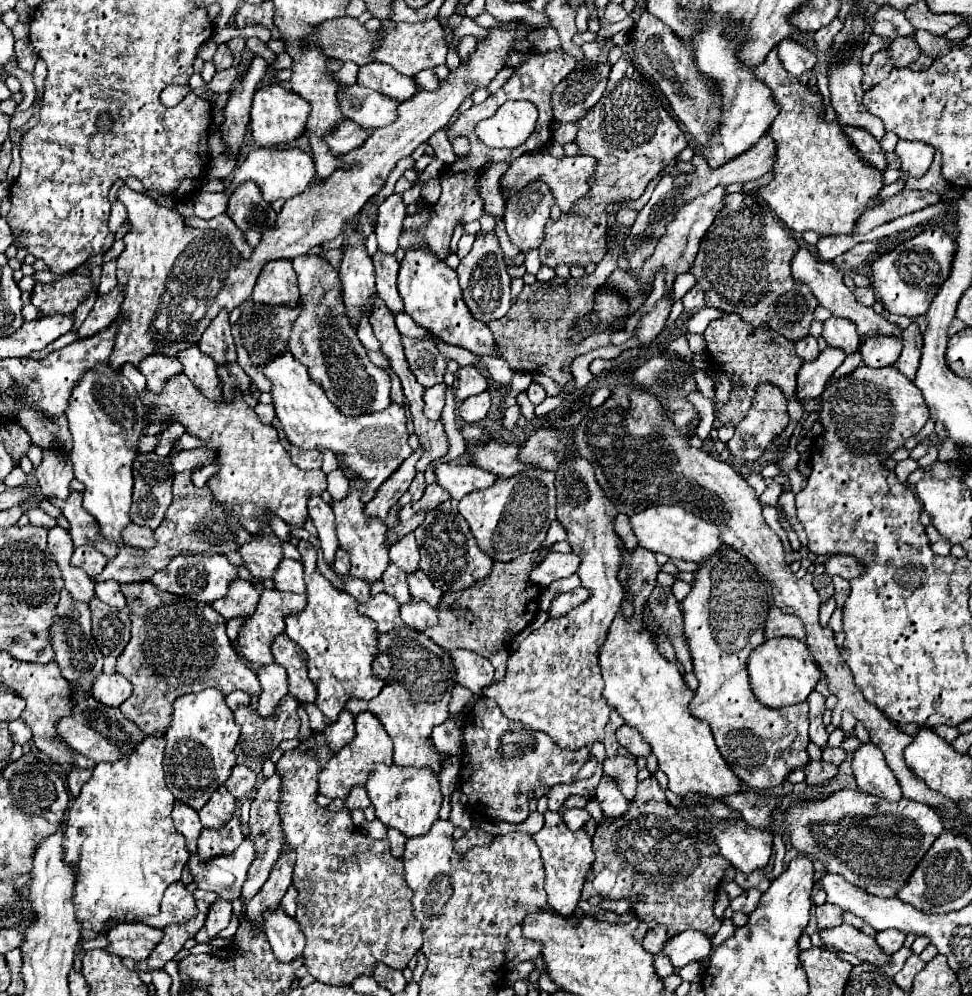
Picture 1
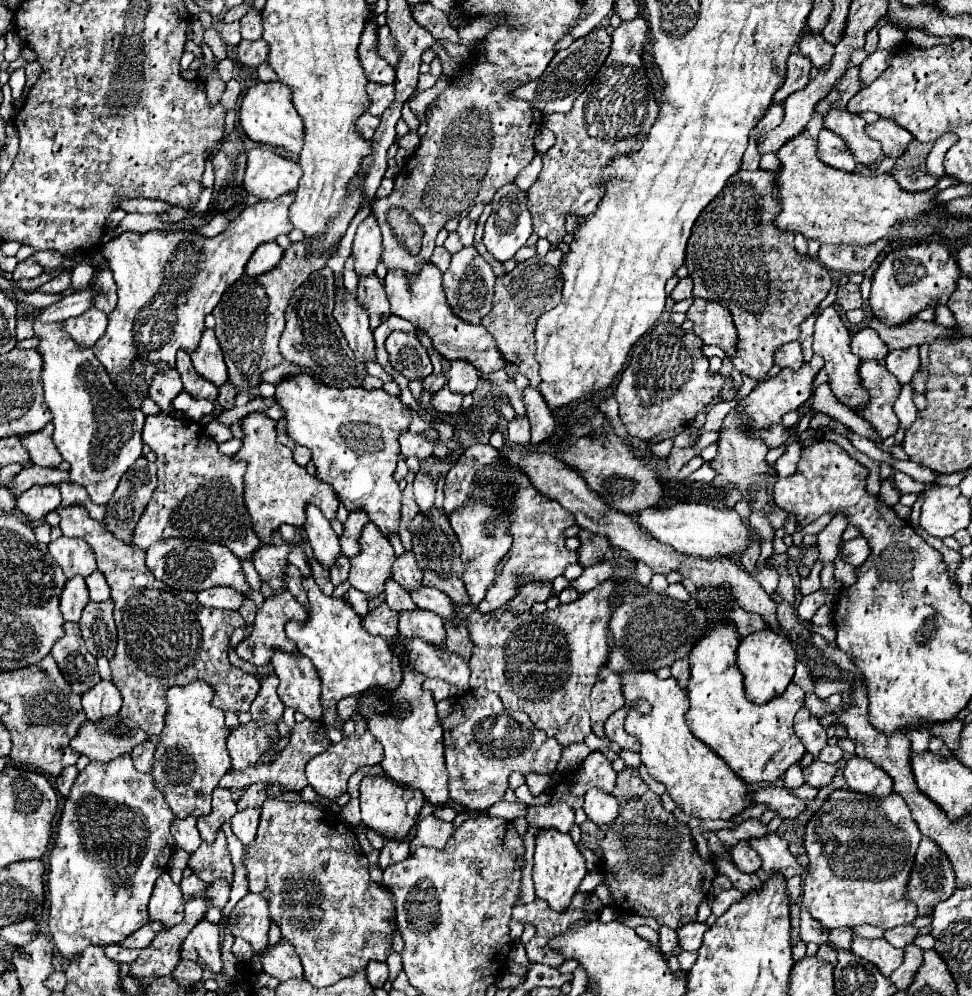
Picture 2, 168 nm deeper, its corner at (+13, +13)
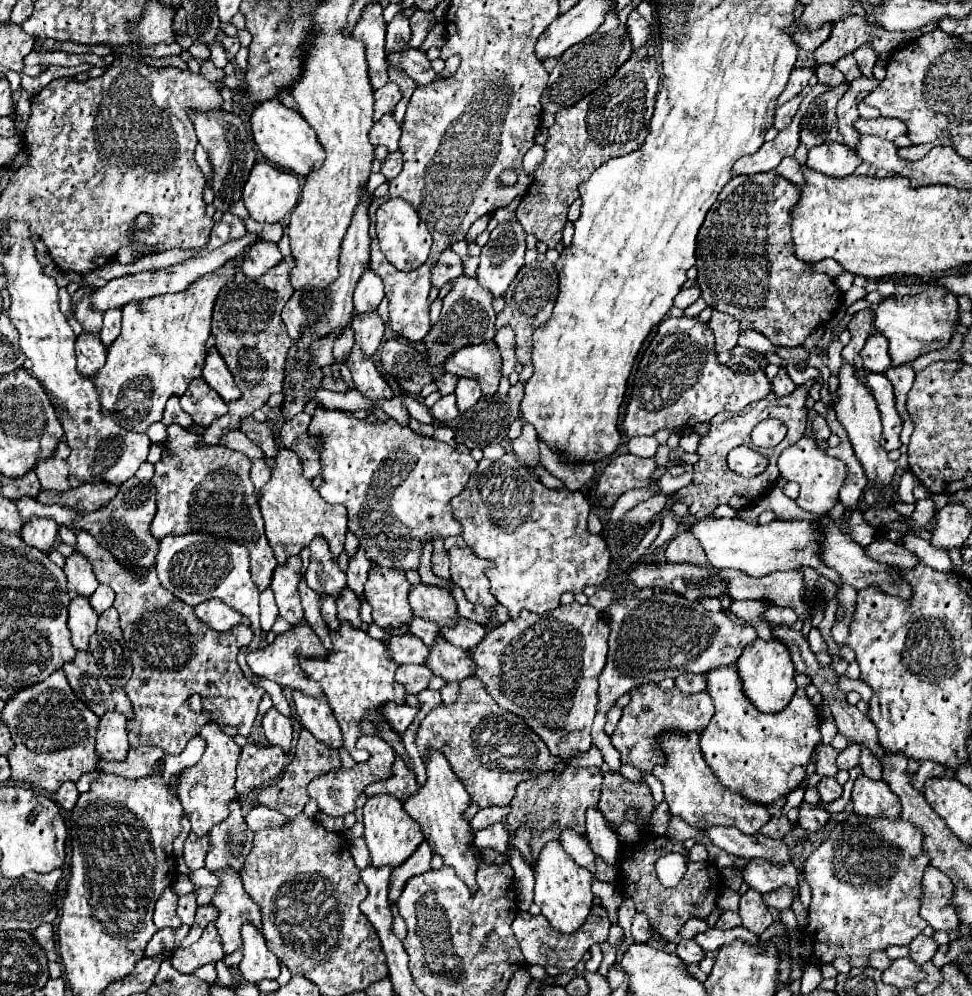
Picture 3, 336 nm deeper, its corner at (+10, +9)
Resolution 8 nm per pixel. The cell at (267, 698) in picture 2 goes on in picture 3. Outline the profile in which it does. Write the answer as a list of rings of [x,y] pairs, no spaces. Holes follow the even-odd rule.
[[[270,708],[262,718],[264,736],[270,746],[280,746],[286,754],[292,748],[292,722],[290,718],[282,716],[276,708]]]

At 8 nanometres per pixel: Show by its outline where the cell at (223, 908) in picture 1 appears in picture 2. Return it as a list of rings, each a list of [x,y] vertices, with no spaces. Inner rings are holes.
[[[203,918],[195,924],[183,942],[183,958],[195,960],[203,966],[203,980],[213,978],[221,972],[221,952],[219,952],[219,926]]]

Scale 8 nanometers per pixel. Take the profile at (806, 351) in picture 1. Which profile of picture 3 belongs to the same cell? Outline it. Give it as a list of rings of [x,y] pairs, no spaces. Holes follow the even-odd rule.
[[[780,368],[778,376],[772,380],[772,392],[774,392],[776,396],[788,396],[788,394],[792,394],[794,390],[796,390],[796,384],[790,380],[788,372],[786,372],[784,368]]]

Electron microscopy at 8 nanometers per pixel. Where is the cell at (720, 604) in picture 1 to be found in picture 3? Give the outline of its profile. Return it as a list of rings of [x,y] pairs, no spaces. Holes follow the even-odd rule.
[[[734,666],[720,668],[720,672],[708,672],[706,680],[708,680],[708,694],[712,696],[714,706],[716,706],[716,714],[714,714],[710,726],[700,734],[700,746],[702,746],[704,760],[708,762],[712,772],[718,776],[718,780],[726,788],[738,792],[740,796],[744,796],[746,800],[756,802],[756,804],[768,806],[768,804],[776,802],[780,796],[788,796],[804,780],[810,754],[816,748],[816,744],[822,742],[820,714],[808,700],[804,688],[796,690],[792,702],[782,712],[764,714],[764,712],[756,710],[750,700],[746,700],[744,692],[740,690],[740,678],[736,676]]]

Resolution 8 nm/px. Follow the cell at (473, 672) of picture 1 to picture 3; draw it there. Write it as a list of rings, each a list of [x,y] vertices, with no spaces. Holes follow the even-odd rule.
[[[404,664],[404,666],[398,666],[396,670],[396,682],[402,684],[406,692],[410,694],[418,694],[426,690],[430,676],[432,676],[432,670],[428,666],[414,666],[414,664],[406,666]]]

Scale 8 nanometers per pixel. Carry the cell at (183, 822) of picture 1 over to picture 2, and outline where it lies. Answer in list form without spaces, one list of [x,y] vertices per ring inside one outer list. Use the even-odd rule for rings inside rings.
[[[187,816],[187,818],[175,818],[171,824],[171,834],[175,838],[175,844],[179,848],[183,848],[185,852],[195,852],[201,844],[199,832],[197,832],[197,818],[195,816]]]

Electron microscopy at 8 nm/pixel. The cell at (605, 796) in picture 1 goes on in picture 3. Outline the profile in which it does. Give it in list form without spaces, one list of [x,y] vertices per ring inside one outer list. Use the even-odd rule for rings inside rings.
[[[590,808],[586,812],[586,836],[594,856],[602,858],[608,866],[616,866],[620,862],[622,846],[618,842],[616,832],[610,830],[600,810]]]

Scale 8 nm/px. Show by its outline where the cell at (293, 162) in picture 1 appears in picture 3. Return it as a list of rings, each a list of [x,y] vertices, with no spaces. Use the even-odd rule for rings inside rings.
[[[258,162],[242,192],[246,210],[256,222],[280,222],[300,198],[300,182],[294,174],[282,172],[268,162]]]

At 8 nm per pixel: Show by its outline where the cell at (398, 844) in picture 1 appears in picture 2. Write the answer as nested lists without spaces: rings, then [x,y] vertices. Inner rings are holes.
[[[387,840],[385,846],[381,848],[379,866],[381,866],[381,870],[385,870],[389,864],[395,864],[397,860],[403,860],[405,856],[409,856],[409,844],[407,844],[407,842]]]

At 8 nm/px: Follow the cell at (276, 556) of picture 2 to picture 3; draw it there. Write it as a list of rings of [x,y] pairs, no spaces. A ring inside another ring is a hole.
[[[292,556],[292,560],[288,560],[288,564],[282,564],[276,568],[272,584],[270,584],[270,588],[276,596],[280,616],[284,620],[288,620],[292,626],[304,622],[304,612],[302,612],[300,596],[298,596],[298,584],[302,578],[300,568],[302,568],[300,556]]]

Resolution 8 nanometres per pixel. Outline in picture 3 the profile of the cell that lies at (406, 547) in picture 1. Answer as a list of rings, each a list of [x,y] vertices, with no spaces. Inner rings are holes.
[[[426,584],[414,586],[412,592],[410,592],[410,606],[412,606],[416,616],[434,622],[440,628],[456,626],[458,624],[456,602],[442,588],[426,586]]]

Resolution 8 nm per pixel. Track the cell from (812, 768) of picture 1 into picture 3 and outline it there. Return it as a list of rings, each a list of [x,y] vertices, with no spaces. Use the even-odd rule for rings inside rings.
[[[822,778],[822,782],[818,784],[818,790],[820,790],[822,804],[830,804],[842,796],[842,786],[834,778]]]

